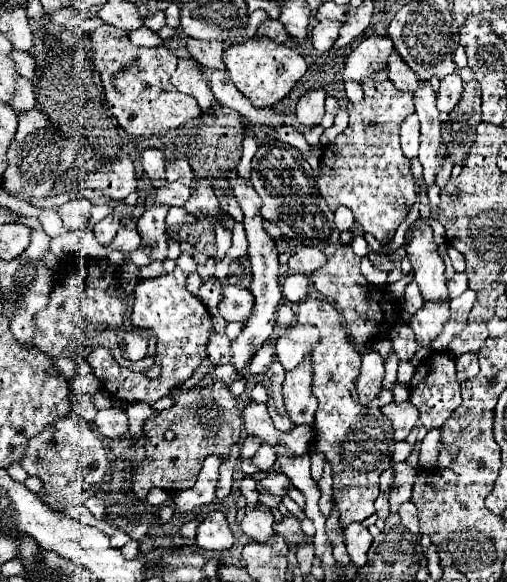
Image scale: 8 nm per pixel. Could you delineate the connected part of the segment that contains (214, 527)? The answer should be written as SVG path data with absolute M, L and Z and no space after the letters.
M211 511L197 527L197 545L207 551L225 551L233 545L235 537L221 511Z

